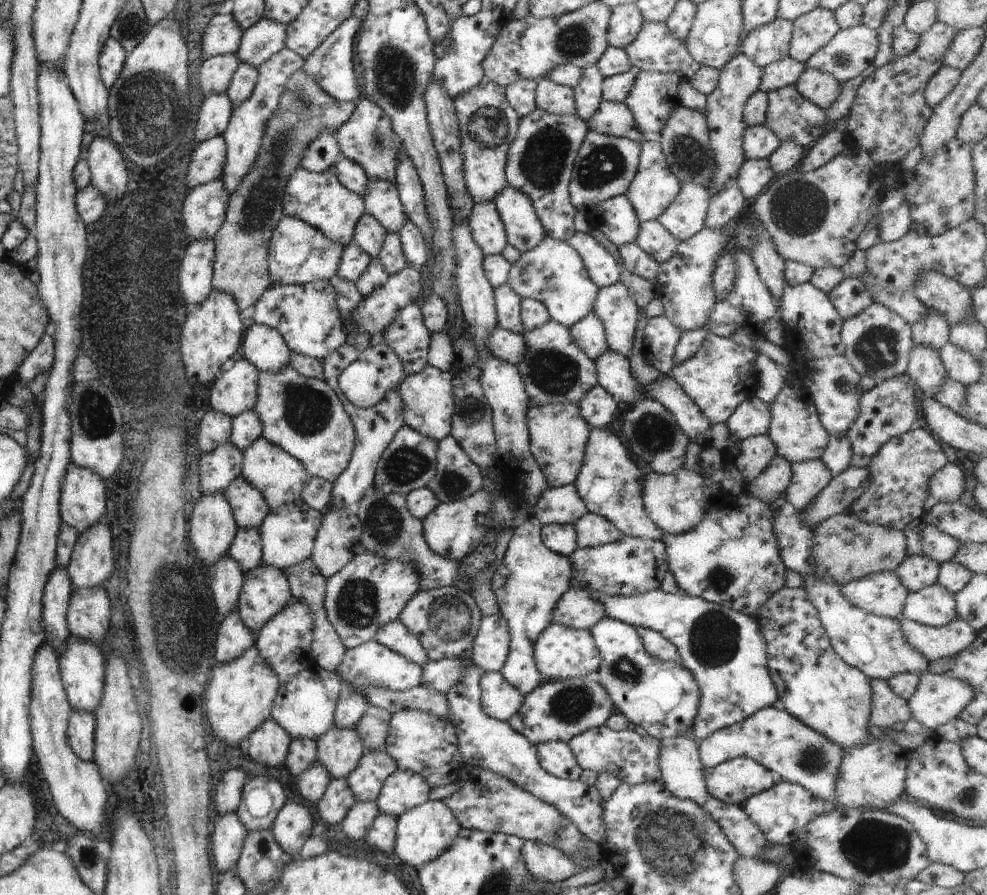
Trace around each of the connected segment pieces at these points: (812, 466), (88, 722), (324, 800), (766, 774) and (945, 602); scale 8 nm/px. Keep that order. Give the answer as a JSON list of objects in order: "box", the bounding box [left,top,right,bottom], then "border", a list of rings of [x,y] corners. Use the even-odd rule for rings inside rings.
[{"box":[784,459,833,512],"border":[[[821,459],[793,463],[790,469],[791,480],[784,490],[784,500],[800,512],[829,484],[833,474]]]},{"box":[66,710,95,761],"border":[[[71,710],[68,716],[66,739],[69,748],[82,761],[91,761],[94,753],[95,721],[91,711]]]},{"box":[315,779,356,826],"border":[[[331,779],[325,787],[323,796],[315,803],[315,814],[326,826],[340,823],[347,811],[356,803],[345,779]]]},{"box":[702,757,771,804],"border":[[[735,757],[711,768],[702,767],[706,791],[725,804],[740,803],[771,788],[771,772],[747,757]]]},{"box":[901,582,957,627],"border":[[[936,582],[917,592],[908,592],[901,616],[926,627],[942,627],[944,624],[949,624],[951,620],[957,617],[953,595]]]}]

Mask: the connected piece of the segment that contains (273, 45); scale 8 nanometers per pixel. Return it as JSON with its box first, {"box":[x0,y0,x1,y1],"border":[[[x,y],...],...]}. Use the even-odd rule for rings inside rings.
{"box":[234,17,286,68],"border":[[[261,17],[252,27],[242,32],[238,49],[234,53],[239,63],[253,68],[263,64],[284,47],[286,27]]]}

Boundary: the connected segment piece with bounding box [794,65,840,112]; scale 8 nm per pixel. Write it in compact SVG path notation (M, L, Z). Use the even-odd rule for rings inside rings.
M804 65L804 71L799 75L794 87L803 98L825 112L838 97L840 84L827 73L809 69Z

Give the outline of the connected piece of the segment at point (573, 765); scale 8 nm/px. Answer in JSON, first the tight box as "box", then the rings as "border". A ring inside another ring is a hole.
{"box":[536,741,582,780],"border":[[[561,741],[536,745],[536,757],[545,772],[560,779],[575,780],[582,771],[567,743]]]}

